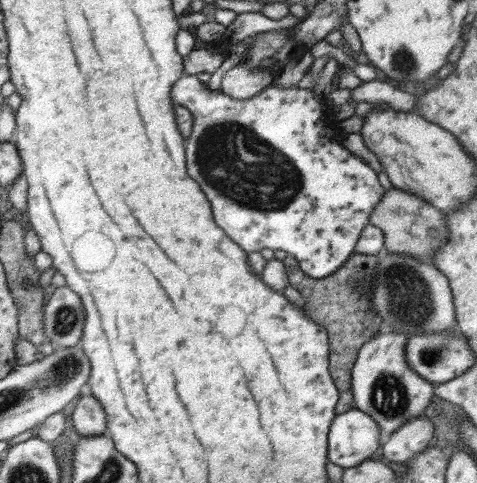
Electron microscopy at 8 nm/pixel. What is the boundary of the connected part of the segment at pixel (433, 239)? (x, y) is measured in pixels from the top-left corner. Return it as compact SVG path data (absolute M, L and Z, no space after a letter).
M394 187L384 190L381 200L373 206L369 214L369 224L381 229L386 252L429 264L433 264L432 258L445 246L448 242L446 239L450 236L445 227L443 213L419 196Z

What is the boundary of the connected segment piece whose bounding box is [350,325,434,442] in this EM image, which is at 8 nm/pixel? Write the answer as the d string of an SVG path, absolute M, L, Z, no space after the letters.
M382 325L380 329L382 331L369 338L369 341L365 341L358 350L358 356L354 360L354 367L350 376L350 388L351 396L354 397L354 408L361 409L367 415L371 415L379 427L380 440L383 442L389 438L391 433L395 432L395 429L399 428L399 425L403 425L413 417L423 415L425 407L429 405L429 399L434 394L433 384L423 377L419 377L405 361L405 342L409 336L388 330L385 325Z

